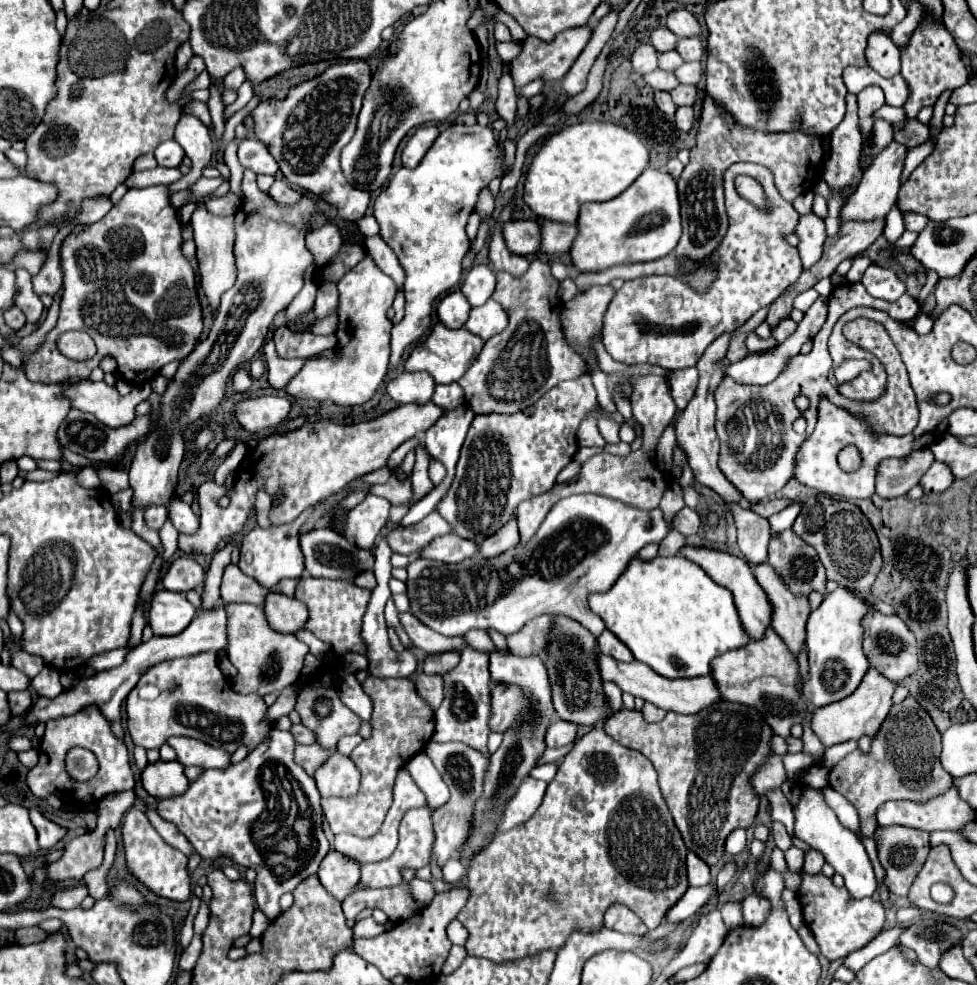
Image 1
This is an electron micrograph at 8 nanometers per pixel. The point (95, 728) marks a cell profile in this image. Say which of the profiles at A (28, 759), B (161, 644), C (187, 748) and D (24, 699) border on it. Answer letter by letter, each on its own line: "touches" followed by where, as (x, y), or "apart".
A: touches (38, 761)
B: touches (99, 711)
C: apart
D: apart

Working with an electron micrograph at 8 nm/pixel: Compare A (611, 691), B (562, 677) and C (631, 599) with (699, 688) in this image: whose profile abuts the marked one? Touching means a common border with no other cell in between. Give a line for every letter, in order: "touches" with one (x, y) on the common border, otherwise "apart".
A: touches (616, 684)
B: touches (598, 667)
C: touches (668, 677)

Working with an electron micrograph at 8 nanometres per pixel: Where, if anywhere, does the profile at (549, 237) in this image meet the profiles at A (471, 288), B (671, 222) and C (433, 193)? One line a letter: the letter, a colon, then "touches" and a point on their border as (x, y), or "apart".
A: apart
B: touches (573, 238)
C: apart

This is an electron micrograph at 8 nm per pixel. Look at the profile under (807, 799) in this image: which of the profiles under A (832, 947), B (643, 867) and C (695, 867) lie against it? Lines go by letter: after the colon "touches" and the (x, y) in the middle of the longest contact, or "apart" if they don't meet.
A: touches (856, 897)
B: apart
C: apart

